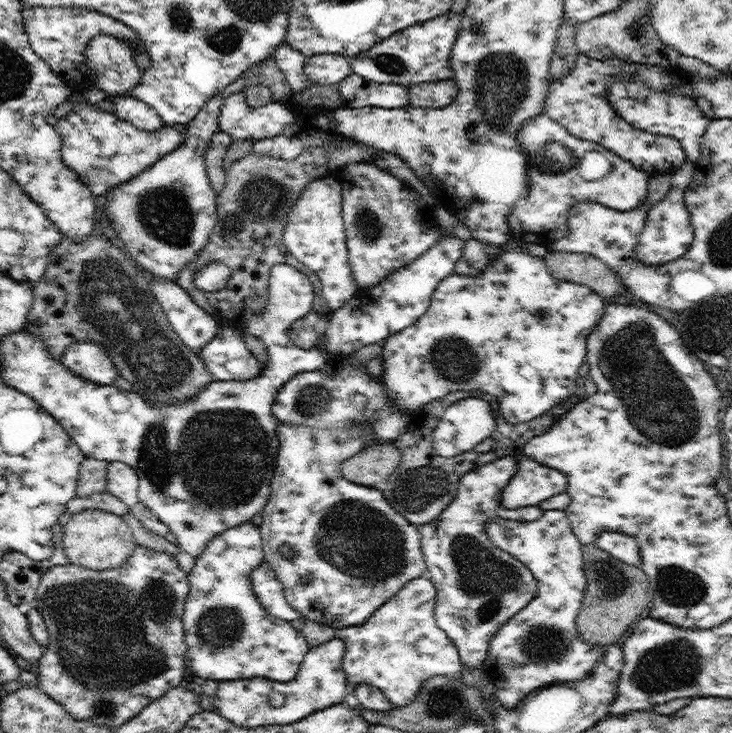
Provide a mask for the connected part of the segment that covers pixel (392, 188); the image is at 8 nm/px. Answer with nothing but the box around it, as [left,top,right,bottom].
[335,162,442,288]

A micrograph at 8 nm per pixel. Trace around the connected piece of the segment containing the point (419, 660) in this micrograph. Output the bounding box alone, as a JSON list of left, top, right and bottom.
[336,579,464,709]

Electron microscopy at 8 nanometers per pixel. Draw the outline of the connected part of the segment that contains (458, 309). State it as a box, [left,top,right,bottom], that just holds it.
[380,247,605,424]

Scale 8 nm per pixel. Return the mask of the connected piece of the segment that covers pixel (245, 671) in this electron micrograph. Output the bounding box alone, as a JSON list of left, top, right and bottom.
[184,521,309,682]

